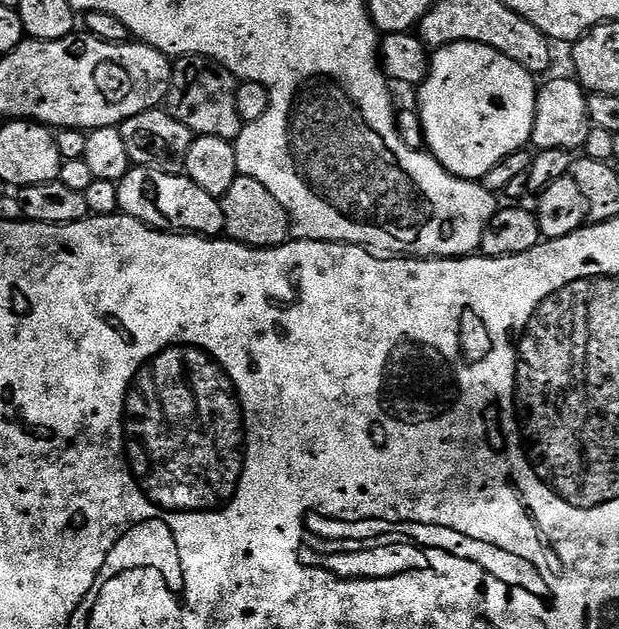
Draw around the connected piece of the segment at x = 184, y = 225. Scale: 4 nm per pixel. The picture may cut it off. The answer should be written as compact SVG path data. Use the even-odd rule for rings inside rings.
M135 166L125 174L123 180L118 181L118 186L119 212L148 224L150 228L158 228L161 232L172 234L194 234L208 238L219 238L224 235L225 214L222 203L213 194L205 194L205 190L201 190L201 186L197 186L197 182L190 180L186 174L172 174Z

